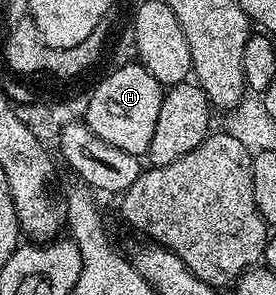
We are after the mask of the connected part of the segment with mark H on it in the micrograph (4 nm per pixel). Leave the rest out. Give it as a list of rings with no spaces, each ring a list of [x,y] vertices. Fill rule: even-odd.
[[[138,63],[112,68],[110,72],[96,89],[90,90],[85,124],[91,128],[93,135],[121,151],[146,154],[149,139],[153,139],[153,131],[157,127],[157,115],[161,112],[164,86],[153,79],[153,75],[149,75],[144,65]]]

